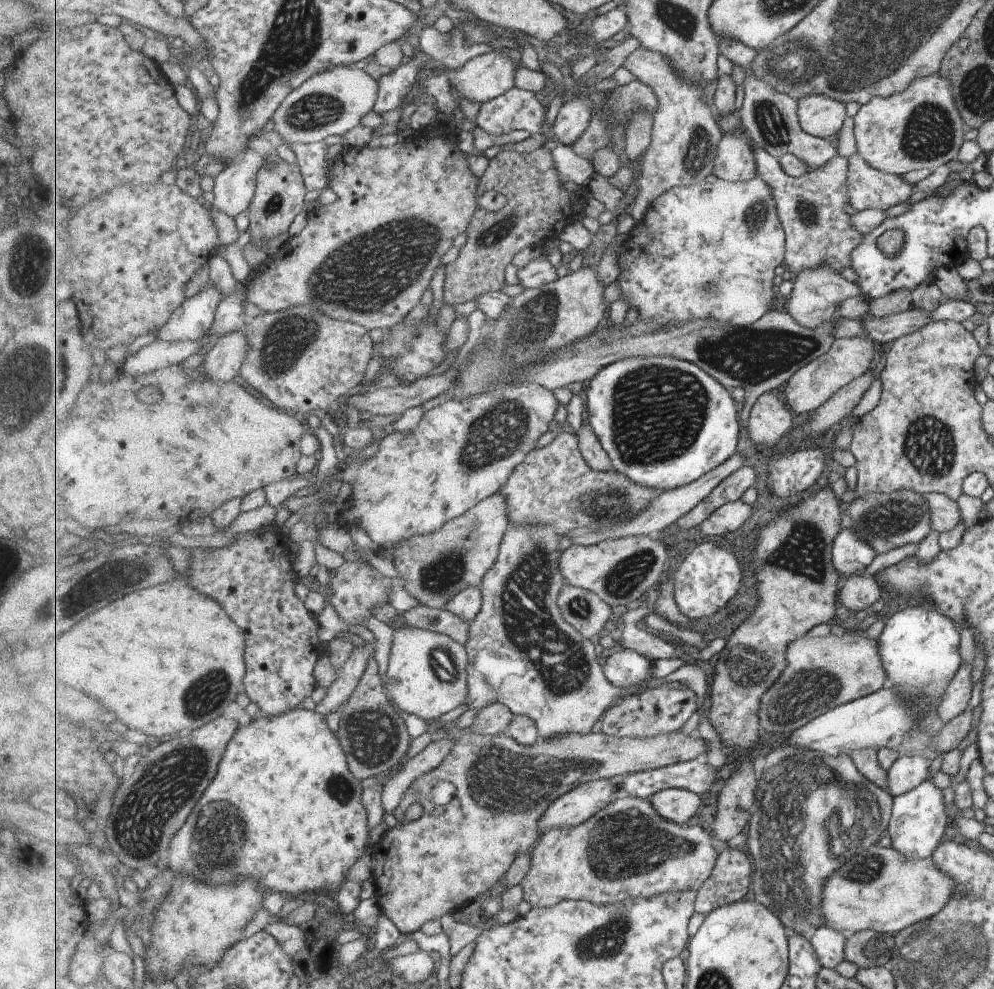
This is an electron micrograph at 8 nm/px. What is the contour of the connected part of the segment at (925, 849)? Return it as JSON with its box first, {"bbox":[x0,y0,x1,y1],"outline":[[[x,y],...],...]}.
{"bbox":[886,780,949,861],"outline":[[[932,780],[921,782],[910,792],[893,797],[891,817],[886,830],[890,836],[891,847],[906,861],[930,857],[949,832],[944,810],[941,789],[937,788]]]}

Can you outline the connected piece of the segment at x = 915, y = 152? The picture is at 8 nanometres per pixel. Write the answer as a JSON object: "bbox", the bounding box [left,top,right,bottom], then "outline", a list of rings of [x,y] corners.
{"bbox":[853,72,968,175],"outline":[[[940,72],[915,79],[900,94],[874,98],[862,105],[853,119],[856,153],[862,156],[872,168],[894,175],[902,175],[912,170],[922,170],[922,168],[933,170],[946,162],[956,160],[958,150],[964,142],[964,133],[968,130],[953,99],[952,87],[940,76]]]}

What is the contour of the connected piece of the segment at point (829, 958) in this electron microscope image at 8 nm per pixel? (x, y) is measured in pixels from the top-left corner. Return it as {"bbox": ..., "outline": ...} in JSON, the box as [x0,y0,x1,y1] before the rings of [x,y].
{"bbox":[812,925,847,969],"outline":[[[822,925],[813,935],[812,942],[822,968],[834,969],[844,958],[847,934]]]}

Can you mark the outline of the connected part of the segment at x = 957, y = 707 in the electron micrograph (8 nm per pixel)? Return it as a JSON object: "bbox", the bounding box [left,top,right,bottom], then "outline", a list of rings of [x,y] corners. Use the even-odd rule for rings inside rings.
{"bbox":[936,664,973,724],"outline":[[[972,664],[961,665],[945,690],[936,712],[937,718],[944,724],[962,714],[970,702],[973,687],[970,680],[971,668]]]}

